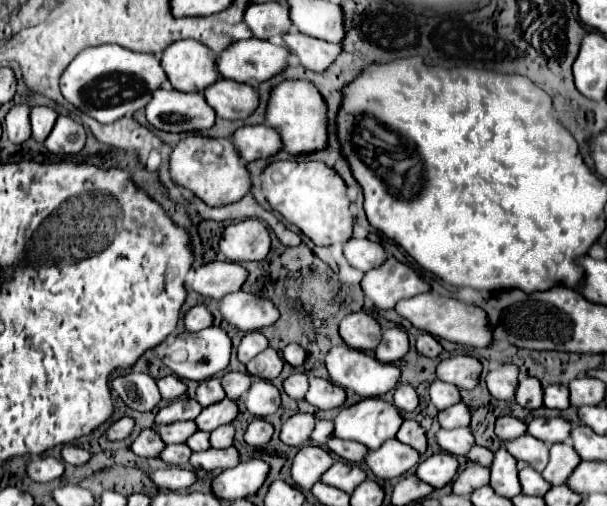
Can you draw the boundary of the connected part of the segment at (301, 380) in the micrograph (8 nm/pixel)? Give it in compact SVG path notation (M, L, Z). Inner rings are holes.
M295 372L291 376L287 376L283 380L283 390L287 392L287 396L291 396L293 400L301 400L305 396L309 388L309 380L307 380L307 374L301 374L301 372Z

